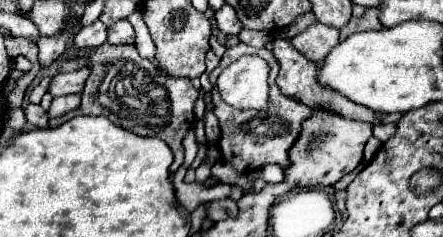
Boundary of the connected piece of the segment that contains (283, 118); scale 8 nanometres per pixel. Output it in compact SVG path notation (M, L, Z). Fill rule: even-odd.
M245 43L228 48L220 61L220 65L210 73L210 83L212 83L212 103L214 103L214 113L220 121L220 153L226 163L230 163L236 171L248 173L254 171L266 163L278 163L280 167L288 167L288 149L294 143L294 139L300 133L300 123L310 115L308 107L300 105L300 101L292 101L292 97L284 97L278 89L275 80L278 76L280 65L274 54L266 48L257 49ZM245 54L258 55L262 57L270 67L268 78L270 105L268 109L262 111L240 111L230 105L226 105L218 93L216 79L222 71L234 61Z

